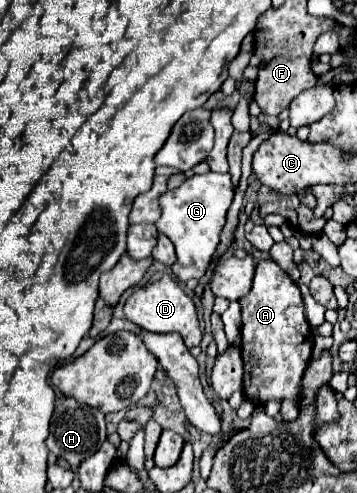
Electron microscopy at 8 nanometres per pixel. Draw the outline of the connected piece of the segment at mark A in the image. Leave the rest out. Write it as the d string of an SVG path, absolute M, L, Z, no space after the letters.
M261 260L255 268L253 288L241 300L241 354L245 362L243 392L247 400L261 406L269 400L295 400L301 406L301 378L313 354L313 330L305 318L299 286L273 260Z

